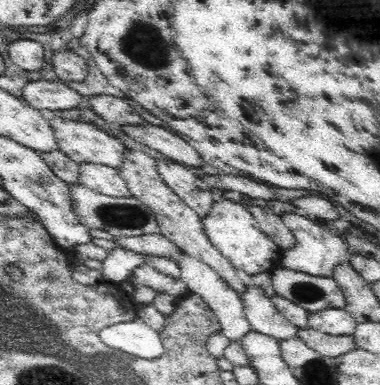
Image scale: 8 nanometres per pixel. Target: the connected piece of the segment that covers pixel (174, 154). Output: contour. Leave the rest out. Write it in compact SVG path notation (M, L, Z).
M143 121L140 125L124 124L119 128L130 138L144 146L165 154L166 158L185 167L198 167L203 163L194 147L186 144L178 134Z

